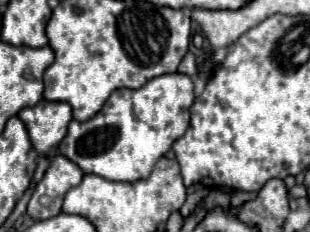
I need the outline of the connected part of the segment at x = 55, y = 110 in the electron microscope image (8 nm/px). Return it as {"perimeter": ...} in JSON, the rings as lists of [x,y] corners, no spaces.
{"perimeter":[[[42,99],[34,107],[24,107],[18,117],[28,127],[36,151],[44,153],[64,139],[68,123],[72,121],[72,107],[64,101]]]}

